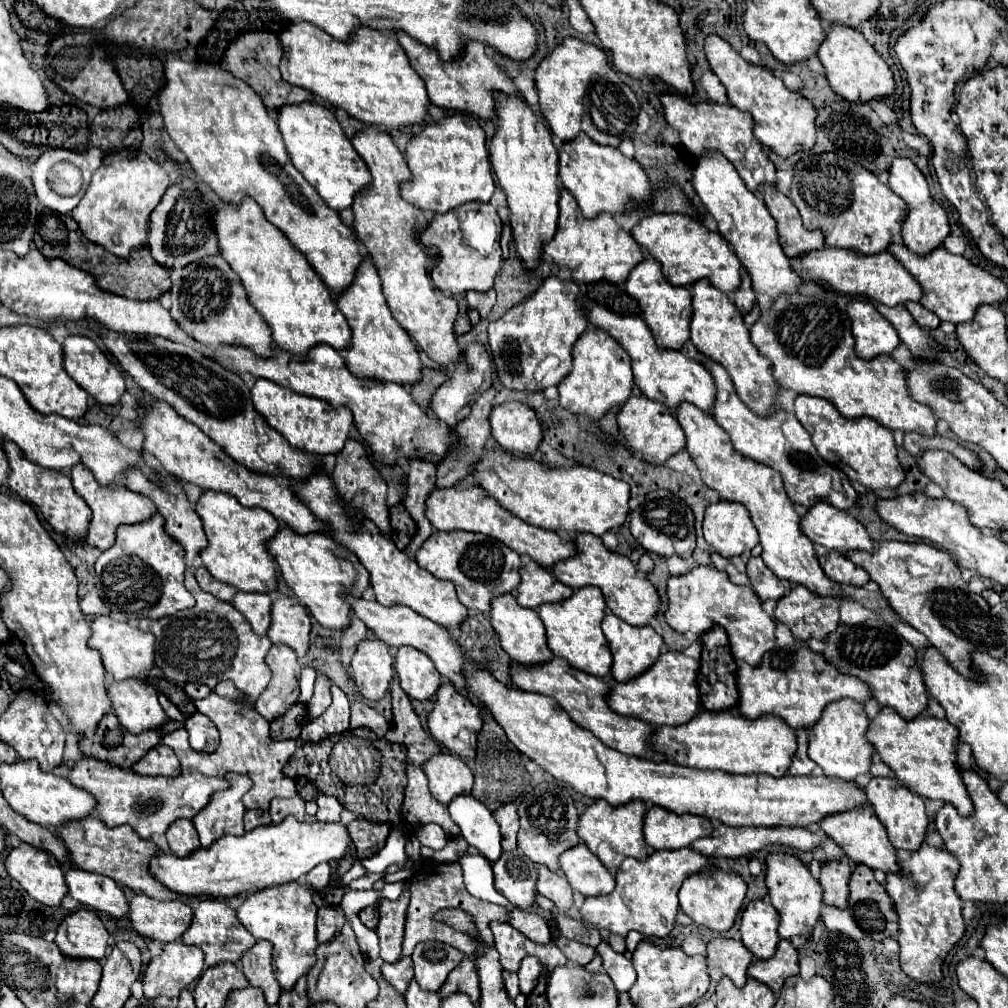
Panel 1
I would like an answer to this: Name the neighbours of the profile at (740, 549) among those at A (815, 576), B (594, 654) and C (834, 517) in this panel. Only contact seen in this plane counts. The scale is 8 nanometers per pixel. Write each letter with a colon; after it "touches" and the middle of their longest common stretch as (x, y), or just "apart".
A: touches (748, 514)
B: apart
C: apart

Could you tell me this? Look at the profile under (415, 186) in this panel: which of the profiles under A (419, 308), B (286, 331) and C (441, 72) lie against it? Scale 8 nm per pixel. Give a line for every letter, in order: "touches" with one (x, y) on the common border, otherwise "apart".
A: touches (406, 183)
B: apart
C: touches (465, 113)

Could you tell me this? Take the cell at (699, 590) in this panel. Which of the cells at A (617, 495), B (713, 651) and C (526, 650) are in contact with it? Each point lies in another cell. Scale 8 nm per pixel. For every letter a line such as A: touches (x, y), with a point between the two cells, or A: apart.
A: apart
B: touches (728, 638)
C: apart

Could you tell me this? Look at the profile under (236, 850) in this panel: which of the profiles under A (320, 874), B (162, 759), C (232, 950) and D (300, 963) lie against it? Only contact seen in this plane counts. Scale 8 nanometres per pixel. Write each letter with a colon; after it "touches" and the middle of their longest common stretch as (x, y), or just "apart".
A: touches (314, 867)
B: apart
C: touches (216, 898)
D: touches (272, 885)

